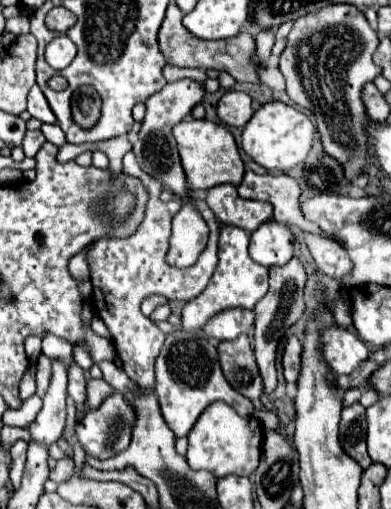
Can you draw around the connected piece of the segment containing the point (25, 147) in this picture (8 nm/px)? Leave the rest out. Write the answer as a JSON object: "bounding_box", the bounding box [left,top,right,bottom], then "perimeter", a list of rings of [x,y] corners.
{"bounding_box":[22,130,46,156],"perimeter":[[[26,130],[24,140],[22,140],[22,150],[26,152],[26,156],[36,156],[36,152],[42,148],[44,142],[46,138],[40,130]]]}

